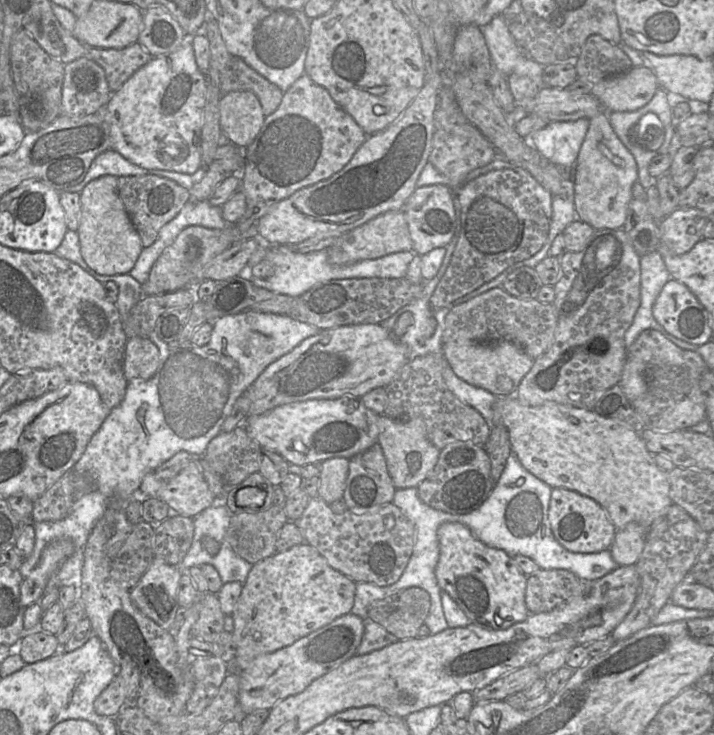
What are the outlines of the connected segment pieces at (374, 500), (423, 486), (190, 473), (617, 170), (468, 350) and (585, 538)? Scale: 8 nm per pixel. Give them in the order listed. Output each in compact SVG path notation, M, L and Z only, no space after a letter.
M378 442L349 459L342 498L348 508L372 508L392 503L395 491Z
M456 441L440 450L438 461L417 486L420 499L428 506L450 514L468 514L479 508L493 490L491 462L482 446Z
M201 460L191 461L174 478L164 483L159 499L169 506L169 517L182 515L194 518L205 509L212 506L215 495L210 490L204 478Z
M608 112L589 119L589 127L572 168L572 200L576 217L595 230L623 229L632 188L638 181L635 158L624 146L612 128Z
M509 341L472 344L448 342L443 344L442 351L453 372L460 379L473 386L486 389L497 397L516 392L519 383L534 362L534 359L520 347Z
M552 488L548 520L555 539L574 553L609 550L617 531L600 504L590 497L566 488Z

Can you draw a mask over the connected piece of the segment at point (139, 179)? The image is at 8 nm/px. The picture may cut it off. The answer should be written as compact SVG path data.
M155 176L118 177L117 191L125 210L137 230L143 248L152 245L161 228L170 222L190 200L190 191L172 180Z

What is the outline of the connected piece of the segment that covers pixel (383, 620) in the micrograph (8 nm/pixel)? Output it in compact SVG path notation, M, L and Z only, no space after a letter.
M419 587L402 589L371 604L368 620L383 626L398 640L416 638L431 606L430 595Z

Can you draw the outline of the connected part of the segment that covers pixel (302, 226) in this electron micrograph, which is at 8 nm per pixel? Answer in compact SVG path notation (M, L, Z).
M439 60L439 70L435 73L433 78L430 78L430 81L425 82L422 90L417 95L417 97L413 100L413 102L401 113L401 115L397 118L397 120L392 123L385 130L376 133L374 135L368 136L366 141L359 147L356 153L353 155L352 159L343 167L342 170L332 175L330 178L320 181L316 184L307 186L296 191L290 197L283 199L272 206L269 211L258 220L256 224L256 229L258 234L266 240L270 245L296 245L298 243L304 242L320 233L325 232L340 232L347 233L356 229L357 227L365 224L369 220L382 215L389 211L401 210L408 200L408 198L412 195L414 190L417 188L416 182L417 179L424 168L424 166L428 163L429 155L432 147L432 138L434 133L434 113L438 105L438 92L439 88L442 85L442 74L440 72L440 60Z

